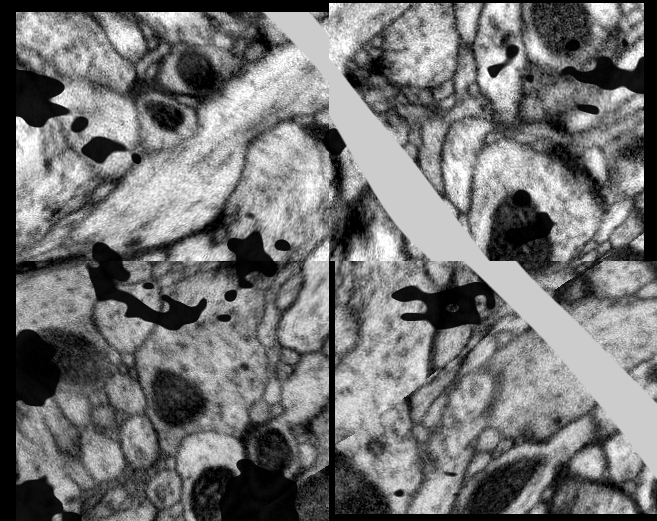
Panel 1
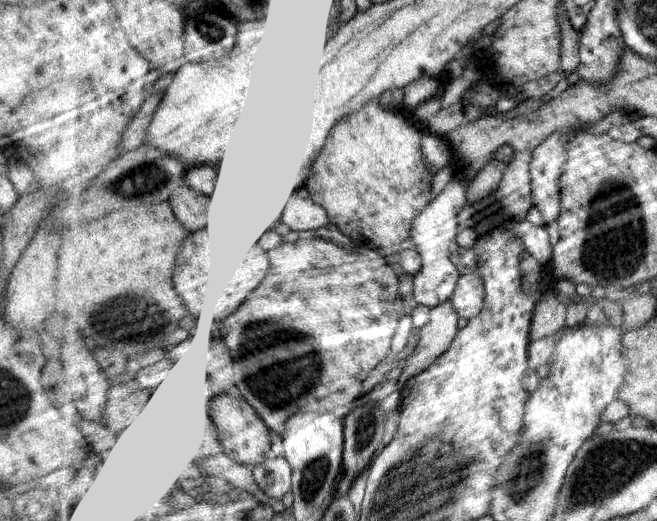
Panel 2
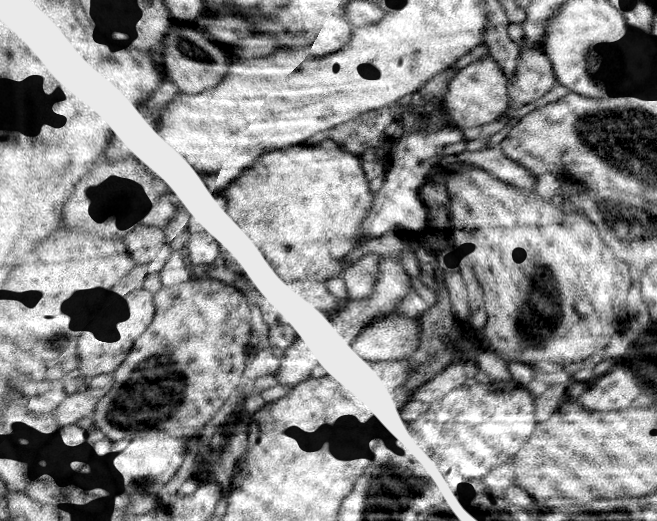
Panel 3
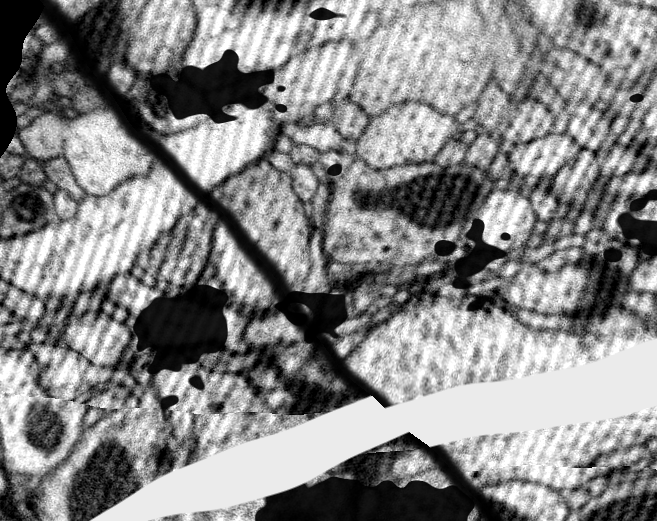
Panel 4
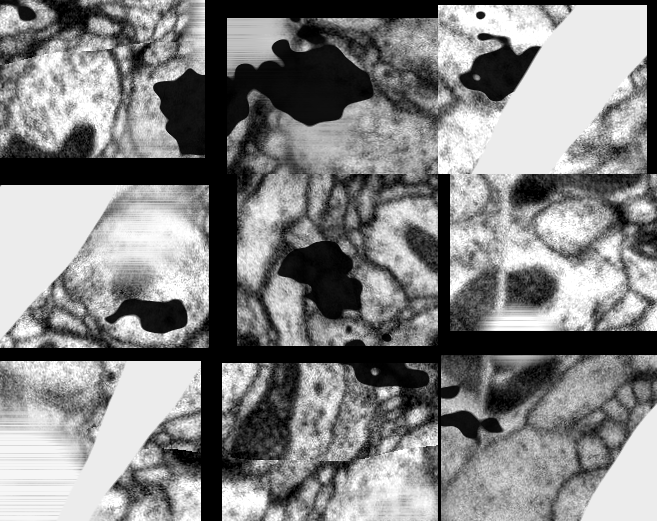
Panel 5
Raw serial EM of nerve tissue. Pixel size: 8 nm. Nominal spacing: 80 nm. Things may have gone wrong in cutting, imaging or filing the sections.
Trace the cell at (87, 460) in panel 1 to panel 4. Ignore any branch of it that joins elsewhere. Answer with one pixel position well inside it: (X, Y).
(528, 119)

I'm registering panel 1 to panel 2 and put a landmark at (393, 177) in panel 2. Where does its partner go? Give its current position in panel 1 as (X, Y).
(316, 190)

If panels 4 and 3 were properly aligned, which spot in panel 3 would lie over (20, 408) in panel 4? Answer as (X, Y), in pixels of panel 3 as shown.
(592, 21)

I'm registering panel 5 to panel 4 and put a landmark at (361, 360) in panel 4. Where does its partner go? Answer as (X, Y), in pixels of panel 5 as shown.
(433, 433)

